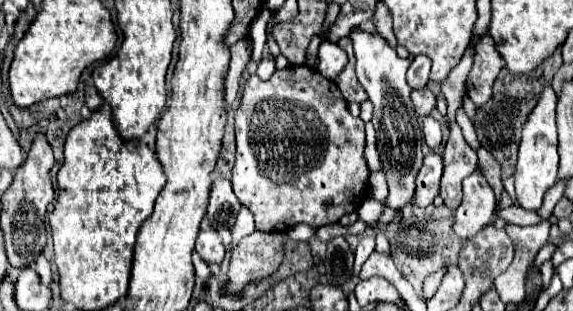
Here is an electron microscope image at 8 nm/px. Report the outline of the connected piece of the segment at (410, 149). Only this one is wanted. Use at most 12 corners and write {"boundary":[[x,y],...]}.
{"boundary":[[352,30],[386,206],[414,198],[422,130],[406,84],[410,60]]}

